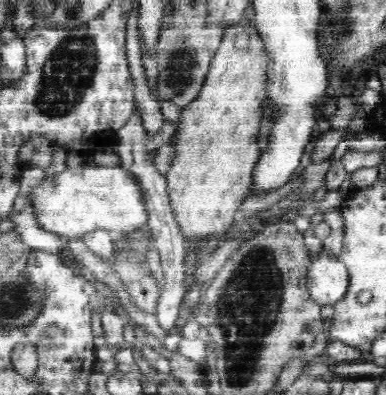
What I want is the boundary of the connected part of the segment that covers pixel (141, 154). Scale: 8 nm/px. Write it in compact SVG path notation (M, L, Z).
M135 104L135 110L129 116L127 124L117 131L117 141L114 146L116 154L120 156L121 167L129 171L137 179L137 183L141 187L141 195L143 195L148 209L149 230L151 231L151 235L153 235L153 240L157 247L157 254L159 254L161 268L163 269L163 279L165 280L155 315L161 328L165 329L167 334L169 334L170 330L173 330L177 318L180 317L181 302L183 302L184 296L189 290L189 287L185 284L186 273L184 268L184 260L189 254L189 249L172 215L171 201L168 200L167 179L155 167L155 163L153 163L151 158L151 152L170 143L174 131L175 125L169 120L165 120L161 132L155 138L151 138L143 126L140 112L138 112L138 106Z

